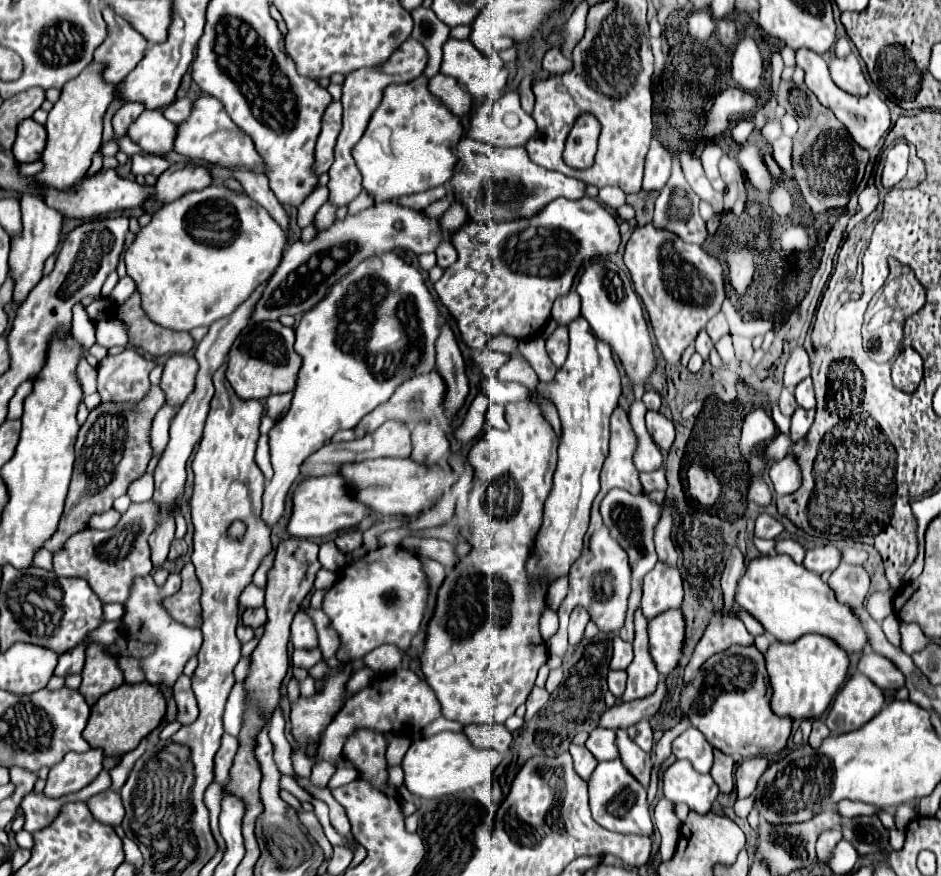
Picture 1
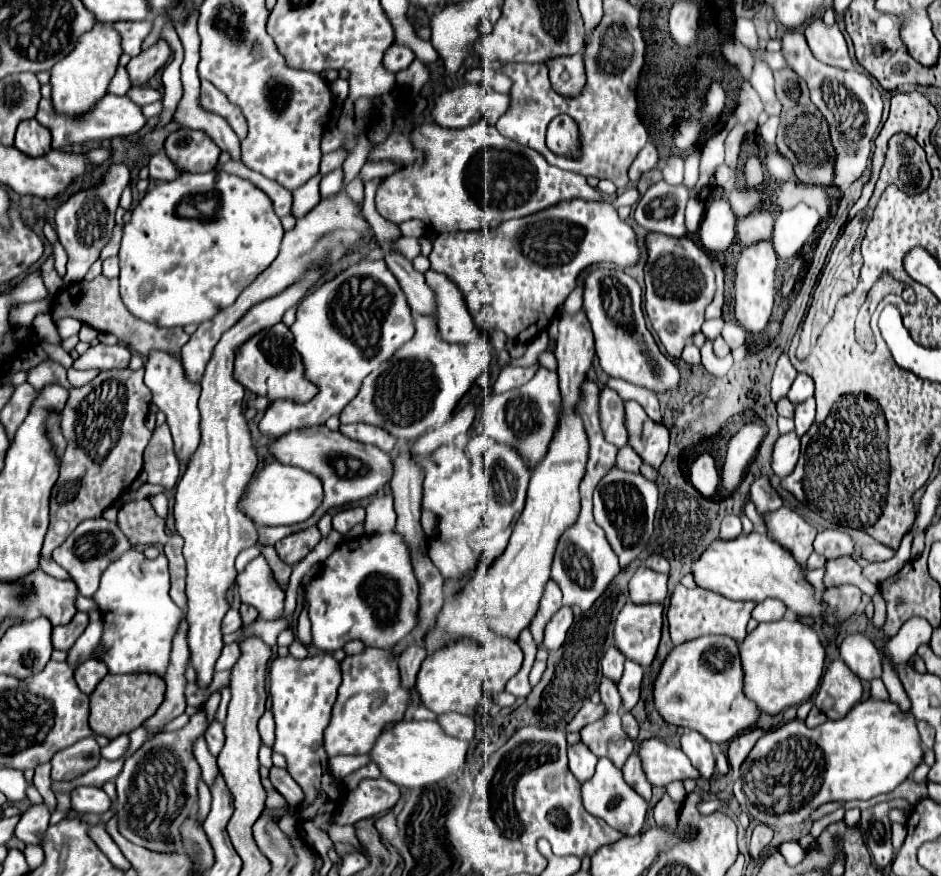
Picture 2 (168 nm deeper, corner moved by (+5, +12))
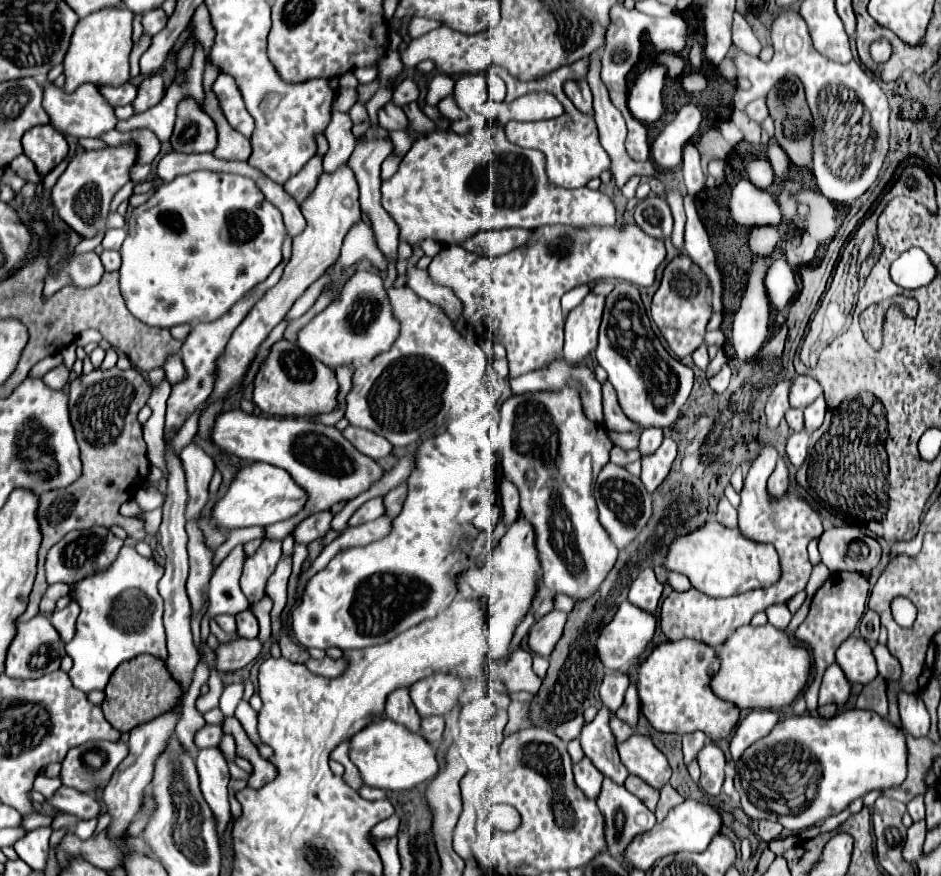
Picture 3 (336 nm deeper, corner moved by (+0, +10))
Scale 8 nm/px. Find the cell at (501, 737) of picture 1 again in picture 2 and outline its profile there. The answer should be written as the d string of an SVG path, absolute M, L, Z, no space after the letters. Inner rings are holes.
M449 712L449 714L441 714L437 718L437 724L441 724L441 730L447 732L447 736L459 738L459 740L473 740L479 732L479 724L475 718L471 716L461 716L457 712Z

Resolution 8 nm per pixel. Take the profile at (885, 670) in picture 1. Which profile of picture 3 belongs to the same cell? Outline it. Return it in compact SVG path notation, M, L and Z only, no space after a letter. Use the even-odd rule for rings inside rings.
M846 638L836 650L836 662L852 684L868 684L878 676L872 646L864 638Z

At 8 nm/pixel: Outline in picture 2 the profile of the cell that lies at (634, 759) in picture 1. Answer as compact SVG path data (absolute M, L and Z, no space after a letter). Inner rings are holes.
M631 754L629 760L625 762L623 778L641 798L645 798L647 802L651 800L651 784L645 780L645 772L641 768L641 760L635 754Z

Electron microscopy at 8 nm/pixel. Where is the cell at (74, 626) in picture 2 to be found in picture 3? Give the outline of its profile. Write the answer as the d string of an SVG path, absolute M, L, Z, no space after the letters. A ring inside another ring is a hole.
M72 602L68 608L58 610L58 612L54 612L54 616L50 616L50 620L52 620L54 628L58 630L58 634L60 634L64 644L68 644L76 634L78 614L80 614L80 606L76 602Z

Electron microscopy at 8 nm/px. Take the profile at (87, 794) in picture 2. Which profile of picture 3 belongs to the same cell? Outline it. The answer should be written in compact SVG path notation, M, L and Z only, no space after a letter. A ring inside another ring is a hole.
M62 786L52 800L48 800L54 808L58 808L60 812L68 812L72 816L78 816L80 820L90 820L90 818L98 818L100 814L100 802L86 792L78 792L74 788L66 788Z

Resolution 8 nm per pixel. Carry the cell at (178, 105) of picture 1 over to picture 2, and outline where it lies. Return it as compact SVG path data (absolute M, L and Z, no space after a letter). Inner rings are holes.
M129 88L127 96L135 104L139 104L139 106L145 106L145 104L151 104L151 102L161 100L161 94L157 90L153 90L153 88Z

